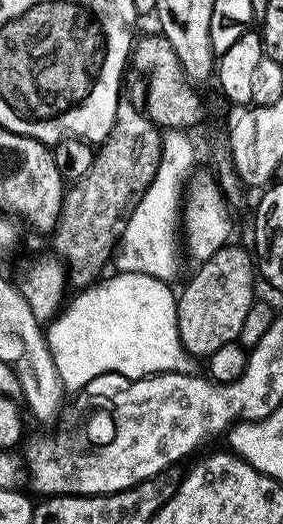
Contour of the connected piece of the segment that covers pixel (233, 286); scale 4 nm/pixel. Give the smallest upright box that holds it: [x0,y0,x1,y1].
[178,247,256,357]

